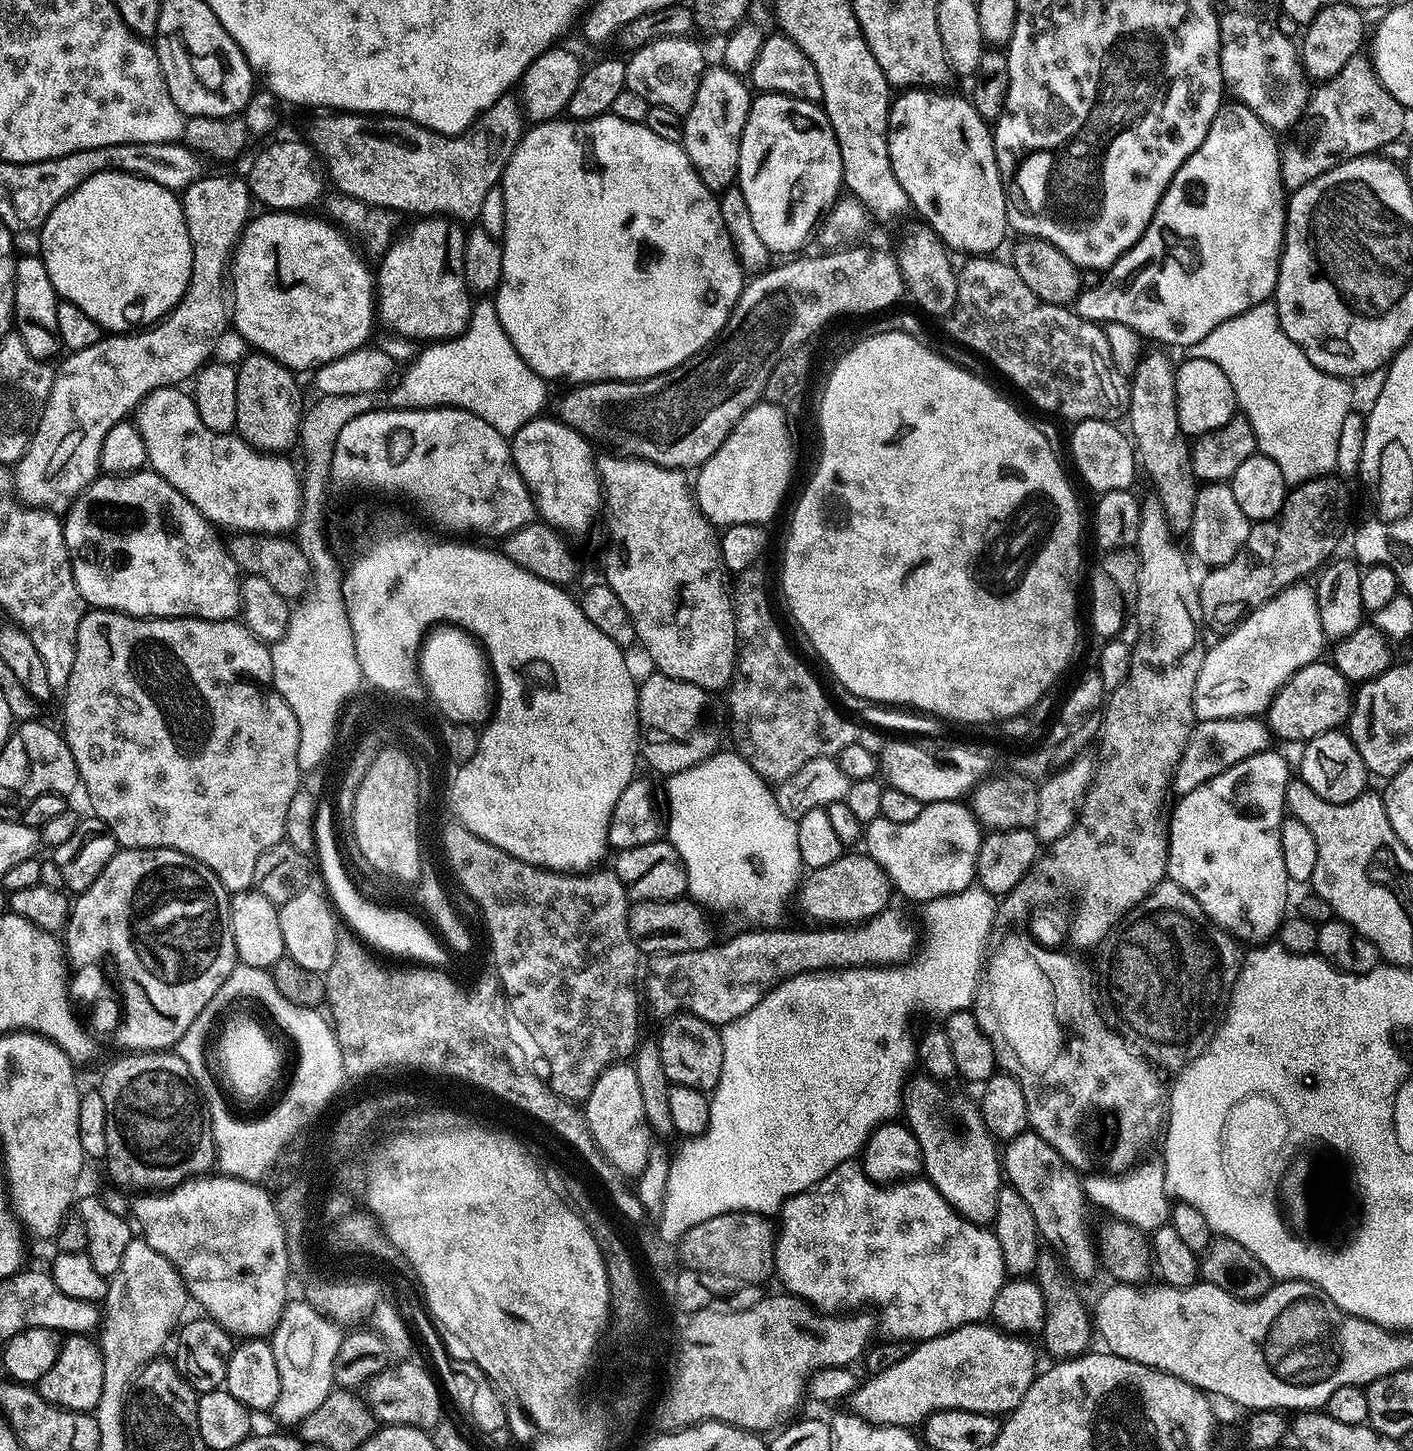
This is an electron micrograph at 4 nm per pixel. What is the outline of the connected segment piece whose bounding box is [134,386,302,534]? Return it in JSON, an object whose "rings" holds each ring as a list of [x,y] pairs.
{"rings":[[[179,387],[159,388],[143,400],[138,411],[134,416],[136,429],[142,434],[142,438],[146,442],[146,454],[148,455],[148,464],[151,471],[157,472],[166,482],[170,482],[170,486],[174,486],[174,490],[178,490],[178,494],[192,503],[193,506],[208,520],[208,523],[215,526],[217,529],[229,528],[229,533],[232,534],[288,534],[295,529],[300,522],[300,485],[302,483],[301,473],[291,464],[284,454],[273,454],[270,452],[262,452],[247,444],[245,440],[240,439],[239,435],[232,432],[215,432],[210,430],[210,426],[206,426],[206,422],[202,422],[202,418],[198,414],[196,404],[192,401],[191,395],[187,391],[181,390]]]}

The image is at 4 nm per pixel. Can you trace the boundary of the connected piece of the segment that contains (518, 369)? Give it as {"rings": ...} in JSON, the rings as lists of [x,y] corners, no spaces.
{"rings":[[[491,299],[475,301],[472,317],[468,326],[458,336],[451,340],[441,340],[429,343],[420,352],[420,357],[404,372],[404,377],[396,384],[396,389],[389,394],[388,400],[393,409],[407,410],[409,408],[461,408],[482,422],[490,422],[498,434],[506,438],[514,435],[526,422],[537,419],[548,400],[549,385],[514,350],[514,342],[502,330],[502,322],[496,313],[496,305]]]}

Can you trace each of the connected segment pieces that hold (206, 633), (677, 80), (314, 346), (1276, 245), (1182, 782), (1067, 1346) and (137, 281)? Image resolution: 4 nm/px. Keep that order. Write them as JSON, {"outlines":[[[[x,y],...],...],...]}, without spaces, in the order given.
{"outlines":[[[[111,610],[85,611],[76,635],[74,670],[70,670],[68,687],[62,693],[62,735],[72,751],[82,792],[84,788],[93,810],[96,811],[93,812],[95,819],[102,821],[111,830],[120,848],[176,850],[210,869],[229,893],[247,892],[252,888],[254,866],[258,866],[258,858],[262,858],[266,850],[284,840],[286,810],[290,810],[290,798],[294,798],[294,794],[302,788],[302,773],[298,766],[298,718],[294,718],[294,710],[286,706],[275,688],[263,688],[252,681],[268,682],[271,678],[271,647],[265,641],[259,640],[239,619],[199,620],[193,616],[145,618]]],[[[671,36],[644,44],[629,56],[632,57],[626,60],[626,88],[640,94],[651,107],[674,110],[684,117],[694,106],[694,94],[698,94],[698,82],[706,67],[703,50],[692,38]]],[[[264,210],[253,215],[240,235],[240,242],[236,245],[234,259],[230,265],[230,320],[238,331],[244,335],[244,340],[257,352],[264,352],[273,356],[279,364],[287,368],[299,370],[309,368],[315,370],[321,364],[342,358],[356,348],[363,348],[369,343],[368,335],[372,332],[372,323],[378,320],[378,284],[374,279],[374,272],[368,269],[368,264],[356,253],[356,248],[351,244],[349,233],[335,223],[327,224],[312,214],[301,214],[299,211],[281,212],[279,210]]],[[[1231,102],[1221,104],[1218,114],[1214,114],[1214,122],[1210,122],[1210,130],[1206,134],[1202,146],[1198,146],[1198,150],[1194,150],[1194,154],[1190,154],[1190,158],[1186,158],[1186,162],[1182,162],[1178,174],[1174,174],[1170,186],[1162,194],[1162,198],[1154,210],[1154,218],[1150,222],[1150,226],[1146,226],[1138,243],[1112,263],[1111,268],[1101,275],[1098,286],[1084,288],[1077,294],[1074,310],[1084,320],[1092,320],[1101,326],[1105,324],[1130,326],[1130,330],[1134,330],[1141,338],[1148,339],[1149,336],[1150,339],[1157,340],[1160,343],[1157,345],[1177,344],[1180,350],[1187,350],[1194,342],[1202,342],[1202,338],[1206,338],[1206,334],[1210,334],[1210,330],[1214,330],[1214,326],[1222,326],[1222,322],[1242,314],[1250,306],[1266,304],[1273,299],[1280,269],[1280,251],[1284,248],[1284,213],[1286,211],[1286,192],[1280,182],[1278,140],[1272,137],[1271,130],[1260,121],[1260,116],[1254,109],[1240,104],[1244,102],[1232,103],[1236,104],[1231,104]]],[[[1254,716],[1238,718],[1218,718],[1217,720],[1201,720],[1195,725],[1190,738],[1184,747],[1184,753],[1170,777],[1170,788],[1177,797],[1190,794],[1190,790],[1198,790],[1210,778],[1230,770],[1230,766],[1238,766],[1238,762],[1246,762],[1259,752],[1269,751],[1274,737],[1263,719]]],[[[1041,1250],[1036,1256],[1034,1273],[1036,1284],[1042,1290],[1042,1298],[1046,1302],[1044,1315],[1044,1348],[1057,1361],[1071,1360],[1074,1356],[1083,1356],[1089,1351],[1091,1340],[1094,1340],[1094,1329],[1090,1319],[1089,1309],[1084,1309],[1080,1296],[1076,1293],[1077,1285],[1070,1279],[1069,1273],[1062,1267],[1062,1261],[1057,1253],[1051,1250]]],[[[99,172],[91,176],[82,186],[78,186],[54,206],[50,218],[39,228],[40,249],[38,255],[46,266],[46,274],[50,274],[50,282],[54,282],[54,290],[61,301],[78,306],[85,314],[90,314],[94,322],[100,324],[101,329],[112,334],[127,334],[133,330],[143,330],[161,320],[176,307],[184,296],[186,286],[190,282],[192,273],[192,243],[190,234],[186,230],[186,218],[184,217],[184,205],[181,197],[171,188],[158,186],[158,182],[147,180],[144,176],[132,176],[129,172]]]]}

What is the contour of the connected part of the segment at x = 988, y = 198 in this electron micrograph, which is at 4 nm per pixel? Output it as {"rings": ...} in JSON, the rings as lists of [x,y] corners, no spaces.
{"rings":[[[917,86],[901,91],[900,96],[891,101],[888,109],[888,157],[890,158],[890,166],[894,170],[894,178],[898,178],[898,186],[902,186],[902,190],[906,190],[909,205],[913,209],[916,208],[924,215],[924,220],[933,228],[935,235],[953,253],[968,252],[964,254],[992,254],[995,248],[1004,240],[1004,235],[1009,235],[1010,225],[1008,222],[1008,199],[1004,193],[1004,184],[1000,181],[1000,171],[998,170],[998,162],[994,154],[994,142],[992,141],[992,128],[989,121],[982,119],[978,114],[978,110],[974,110],[971,99],[955,96],[952,92],[940,92],[944,90],[933,90],[928,86]]]}

